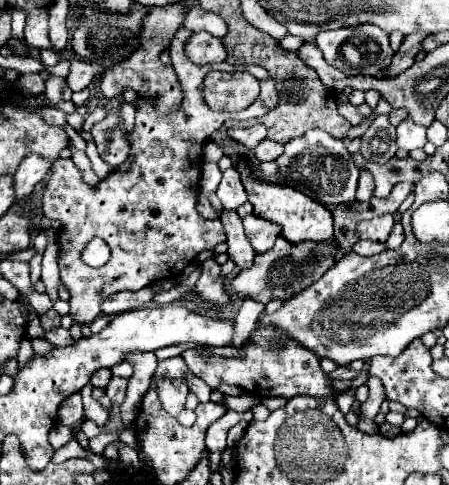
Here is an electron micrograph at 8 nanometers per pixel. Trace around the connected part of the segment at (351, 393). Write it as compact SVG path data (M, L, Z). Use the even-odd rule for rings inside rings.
M346 389L344 393L340 393L340 395L336 397L336 403L340 405L340 411L342 411L342 413L348 413L354 401L356 401L356 389Z

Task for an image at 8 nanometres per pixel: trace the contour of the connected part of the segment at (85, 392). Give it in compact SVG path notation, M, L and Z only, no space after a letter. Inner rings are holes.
M84 385L84 387L80 389L82 401L84 401L84 411L88 413L88 419L96 421L96 423L102 427L104 421L108 419L108 411L106 411L98 401L94 401L90 393L92 393L92 385Z

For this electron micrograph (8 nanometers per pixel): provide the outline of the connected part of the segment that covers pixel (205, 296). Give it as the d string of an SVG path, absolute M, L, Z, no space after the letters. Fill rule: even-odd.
M208 259L204 265L202 265L202 273L200 273L200 279L196 281L194 285L194 293L202 299L202 301L208 301L212 305L224 305L230 301L228 293L224 291L224 285L222 285L222 277L220 277L220 265L212 259Z

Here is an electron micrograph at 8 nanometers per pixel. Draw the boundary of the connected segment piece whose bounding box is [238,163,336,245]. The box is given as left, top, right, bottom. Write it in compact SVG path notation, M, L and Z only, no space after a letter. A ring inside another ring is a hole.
M240 163L238 167L242 179L244 179L244 187L248 193L248 201L254 205L254 215L262 217L266 221L278 223L282 227L282 237L290 243L302 243L302 241L316 241L316 243L336 243L334 233L332 233L332 213L312 201L310 197L306 197L304 193L292 189L292 187L280 187L280 185L270 185L264 183L260 179L254 179L248 171L248 167L244 163Z

